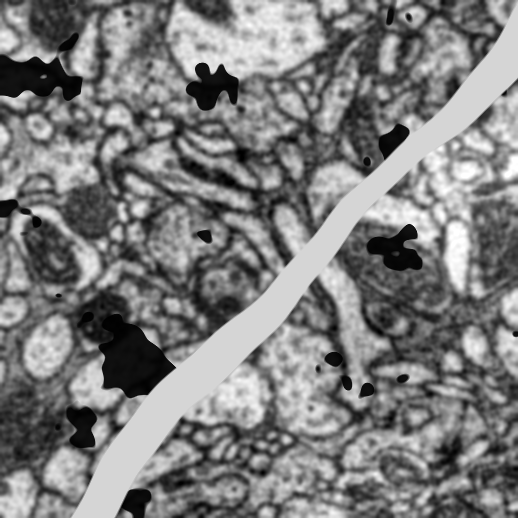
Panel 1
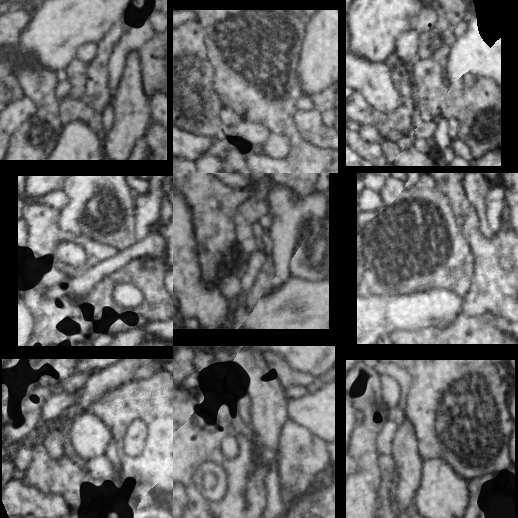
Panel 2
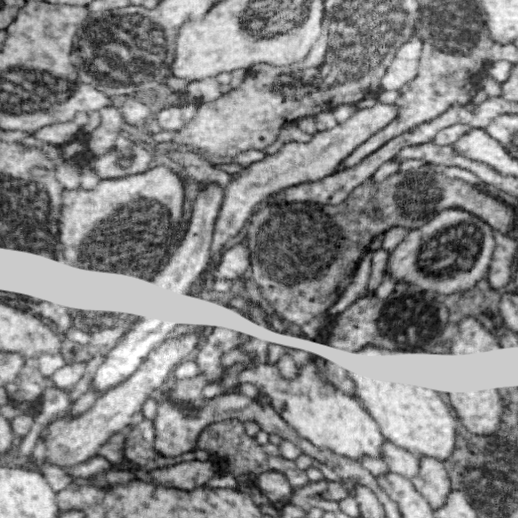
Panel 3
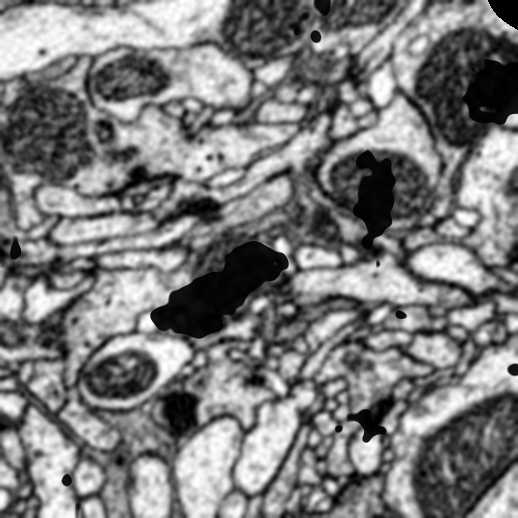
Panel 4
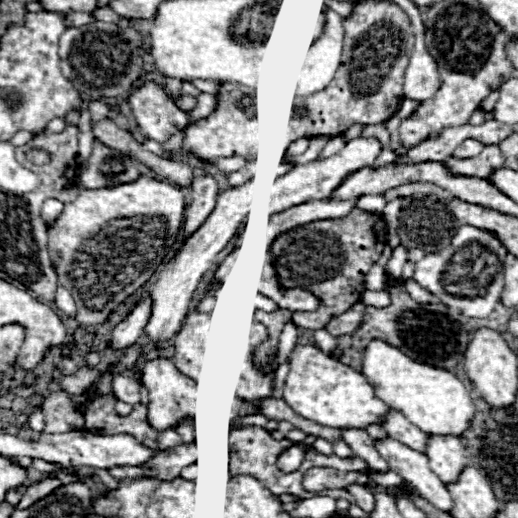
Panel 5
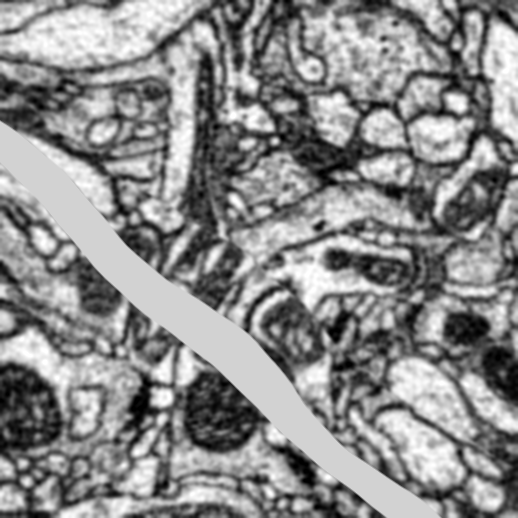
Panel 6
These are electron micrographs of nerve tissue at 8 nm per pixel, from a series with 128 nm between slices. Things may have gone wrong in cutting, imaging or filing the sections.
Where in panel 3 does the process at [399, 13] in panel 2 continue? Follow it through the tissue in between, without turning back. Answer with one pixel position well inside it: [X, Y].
[328, 418]

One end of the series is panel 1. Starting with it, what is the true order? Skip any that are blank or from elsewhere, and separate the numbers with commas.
1, 5, 3, 4, 6, 2

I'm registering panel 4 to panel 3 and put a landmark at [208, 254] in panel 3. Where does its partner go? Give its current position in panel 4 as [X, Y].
[309, 238]

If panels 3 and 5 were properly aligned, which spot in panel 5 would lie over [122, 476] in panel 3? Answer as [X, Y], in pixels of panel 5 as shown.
[107, 460]

